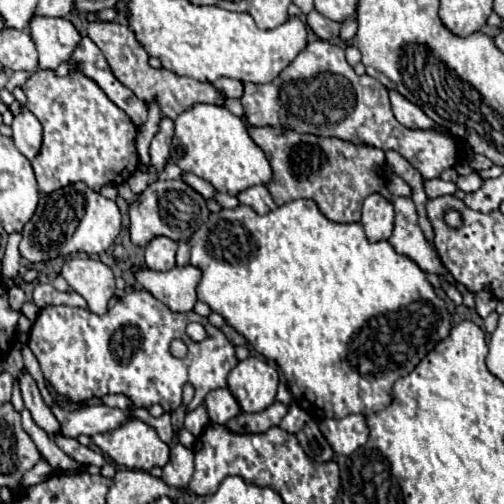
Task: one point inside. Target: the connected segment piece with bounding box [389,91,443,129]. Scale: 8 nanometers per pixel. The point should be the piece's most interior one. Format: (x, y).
(407, 114)

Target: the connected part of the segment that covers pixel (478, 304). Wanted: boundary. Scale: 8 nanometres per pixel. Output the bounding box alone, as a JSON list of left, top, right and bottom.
[475,291,497,319]

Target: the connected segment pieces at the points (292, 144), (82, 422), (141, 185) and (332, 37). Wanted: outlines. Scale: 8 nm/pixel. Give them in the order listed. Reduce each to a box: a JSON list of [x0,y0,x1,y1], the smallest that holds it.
[[249,127,387,223],[51,405,133,437],[127,169,151,193],[307,11,341,41]]

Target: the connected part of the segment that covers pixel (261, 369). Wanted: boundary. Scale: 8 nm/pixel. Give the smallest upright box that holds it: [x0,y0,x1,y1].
[227,357,277,413]

